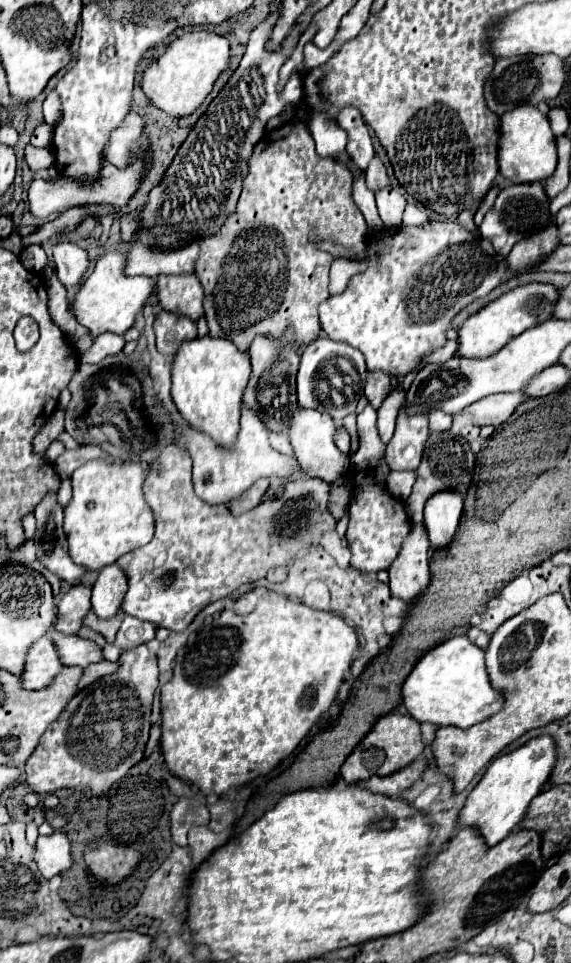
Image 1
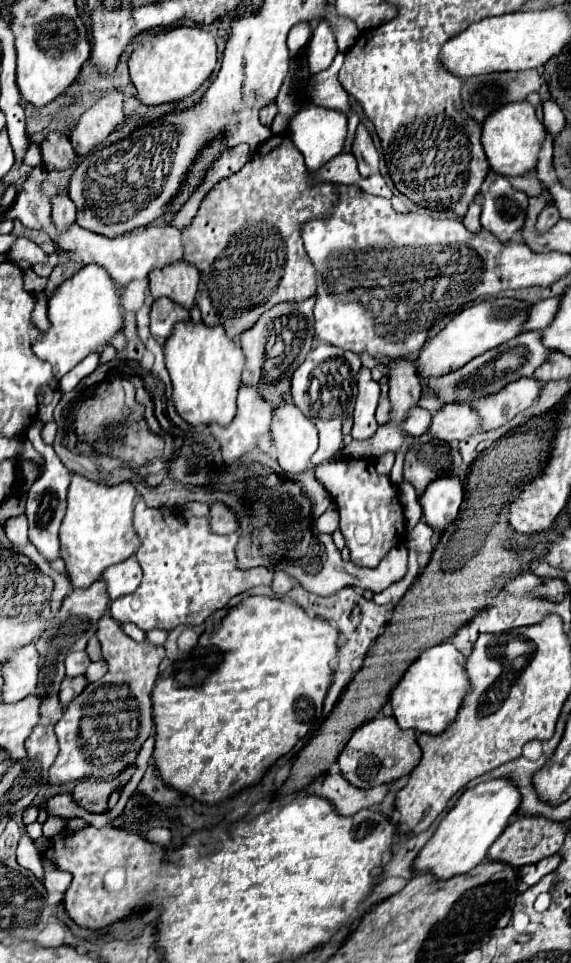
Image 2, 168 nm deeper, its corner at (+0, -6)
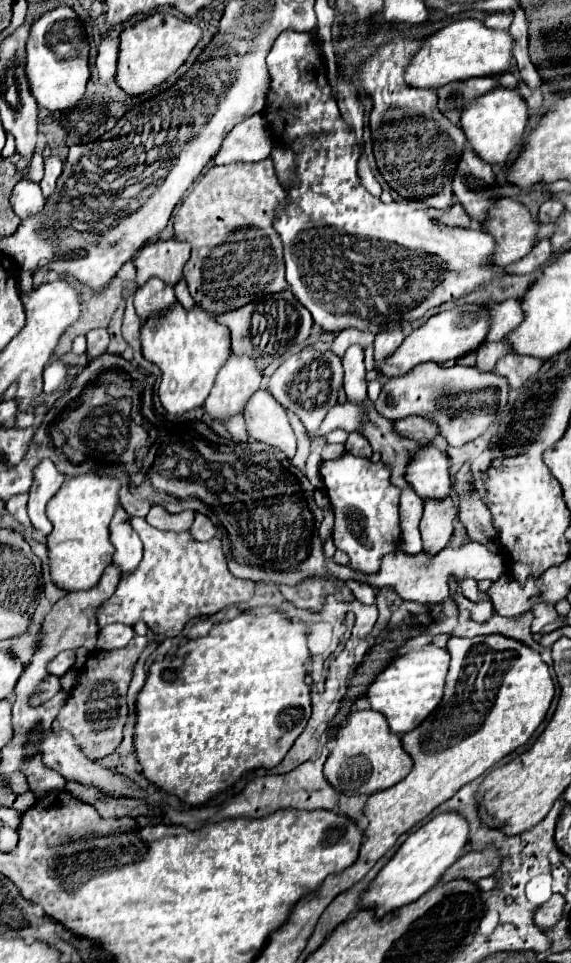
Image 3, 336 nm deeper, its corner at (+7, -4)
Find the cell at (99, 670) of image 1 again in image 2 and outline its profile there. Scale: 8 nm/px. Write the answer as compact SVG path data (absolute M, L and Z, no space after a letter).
M76 676L76 678L64 678L62 686L60 686L60 704L66 708L84 688L86 688L86 676Z

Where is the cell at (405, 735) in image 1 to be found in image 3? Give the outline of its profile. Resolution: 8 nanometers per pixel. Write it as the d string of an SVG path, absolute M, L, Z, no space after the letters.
M361 710L351 712L343 722L325 762L325 778L343 796L369 796L391 788L403 780L411 768L411 758L403 750L401 738L389 730L385 716L375 710Z

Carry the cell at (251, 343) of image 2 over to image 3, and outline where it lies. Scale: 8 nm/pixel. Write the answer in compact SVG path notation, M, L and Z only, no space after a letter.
M249 302L237 310L231 310L227 314L217 314L215 320L225 324L231 332L231 344L235 354L251 354L253 344L251 344L251 316L255 312L257 302Z

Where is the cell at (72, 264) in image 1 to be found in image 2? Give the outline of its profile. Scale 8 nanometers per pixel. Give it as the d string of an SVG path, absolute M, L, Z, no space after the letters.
M58 192L52 198L52 222L60 232L76 222L76 206L70 200L68 192Z

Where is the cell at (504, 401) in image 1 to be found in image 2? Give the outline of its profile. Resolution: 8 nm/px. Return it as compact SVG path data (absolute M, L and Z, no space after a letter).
M446 404L434 412L430 434L440 440L458 442L480 432L480 426L482 418L470 404Z

